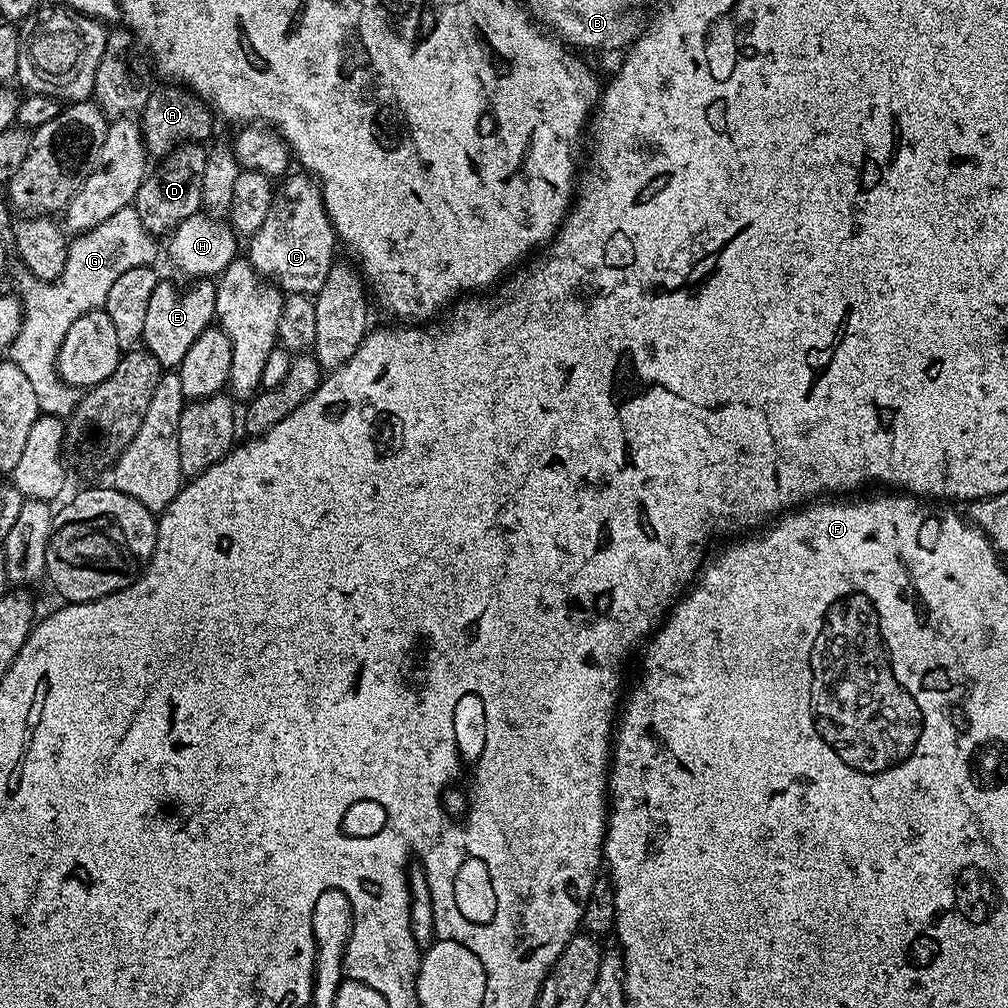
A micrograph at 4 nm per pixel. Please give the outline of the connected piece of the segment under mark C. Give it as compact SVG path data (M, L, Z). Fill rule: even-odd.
M307 174L299 175L285 175L285 180L278 184L262 226L247 241L246 259L261 277L267 278L285 293L304 293L312 298L318 290L322 290L322 282L326 282L337 259L338 241L326 214L320 185Z

